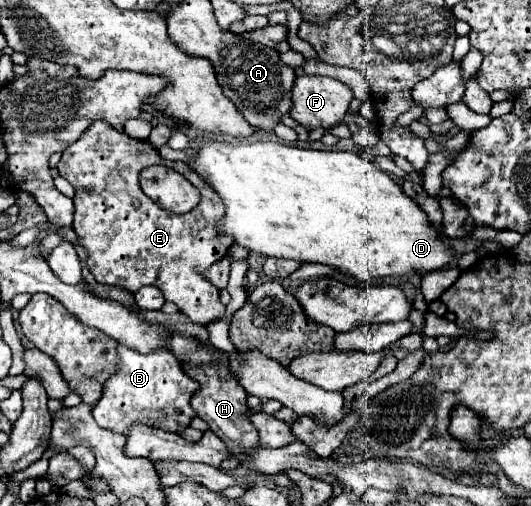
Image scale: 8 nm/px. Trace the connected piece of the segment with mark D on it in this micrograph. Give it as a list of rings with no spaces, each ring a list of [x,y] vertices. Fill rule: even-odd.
[[[210,141],[196,151],[188,151],[188,157],[188,167],[206,179],[224,203],[218,231],[234,237],[234,243],[248,251],[306,263],[326,263],[362,281],[370,277],[406,275],[420,269],[434,271],[452,259],[452,251],[444,245],[444,235],[430,225],[428,215],[386,171],[352,151],[314,151],[274,141]]]

